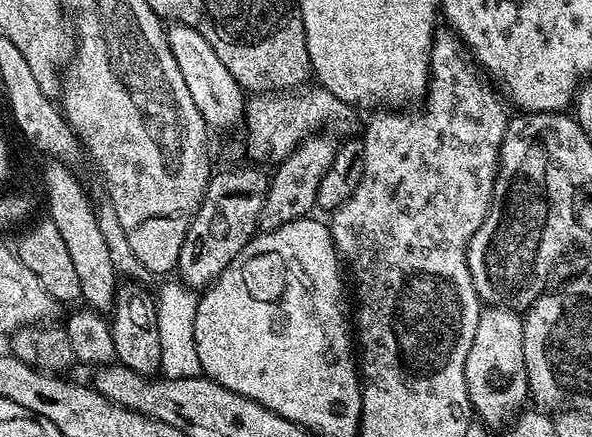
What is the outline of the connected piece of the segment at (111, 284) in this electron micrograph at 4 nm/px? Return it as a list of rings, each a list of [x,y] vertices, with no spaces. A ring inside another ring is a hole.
[[[48,161],[48,166],[41,170],[41,182],[45,187],[45,210],[48,210],[49,221],[57,224],[57,232],[61,232],[61,240],[65,240],[65,248],[69,248],[69,260],[73,260],[73,269],[77,272],[77,280],[81,280],[82,299],[90,309],[107,312],[114,307],[115,292],[121,285],[121,276],[115,271],[113,259],[109,256],[109,244],[105,244],[105,236],[101,233],[101,224],[96,203],[91,203],[85,187],[79,183],[75,170],[60,161]]]

